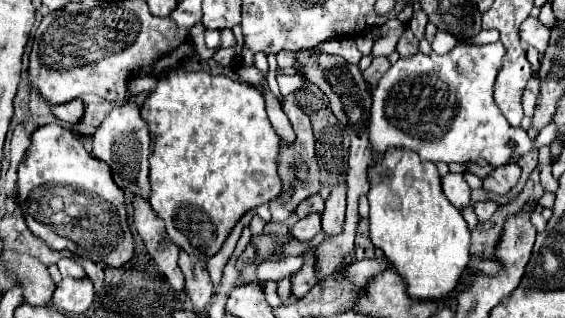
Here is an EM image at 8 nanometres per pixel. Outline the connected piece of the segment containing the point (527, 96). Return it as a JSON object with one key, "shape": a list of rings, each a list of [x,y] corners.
{"shape":[[[527,88],[522,96],[522,106],[523,110],[525,110],[525,116],[531,116],[534,113],[535,104],[537,104],[537,94]]]}

